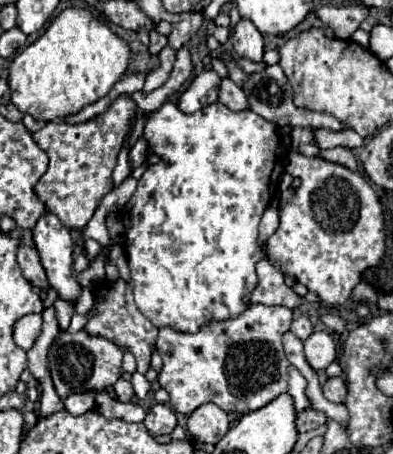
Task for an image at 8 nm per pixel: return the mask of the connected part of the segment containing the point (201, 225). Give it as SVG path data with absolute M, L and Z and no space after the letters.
M166 101L160 105L160 109L144 115L144 139L152 147L152 151L160 157L156 165L150 165L144 175L138 179L138 187L130 201L124 205L126 211L126 243L124 249L128 247L128 265L130 265L130 285L134 289L134 301L136 307L142 311L144 317L148 317L158 329L162 327L172 327L174 331L180 333L196 333L210 321L226 321L238 317L246 307L250 305L250 293L258 285L258 275L256 275L256 263L260 259L266 259L266 245L258 243L258 225L262 219L262 213L270 205L276 189L280 175L284 171L284 149L280 147L280 135L278 127L272 121L262 119L260 115L254 115L252 111L232 111L222 103L212 103L196 113L182 113L174 103Z

